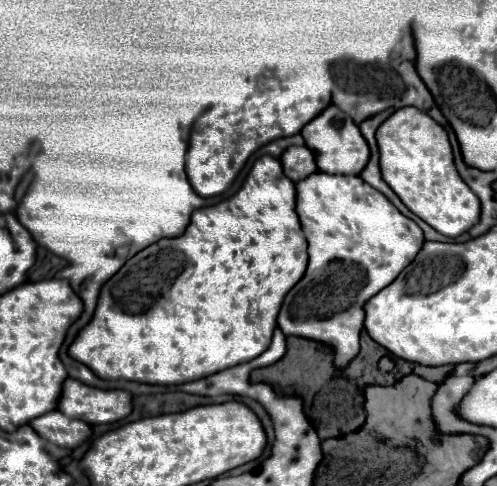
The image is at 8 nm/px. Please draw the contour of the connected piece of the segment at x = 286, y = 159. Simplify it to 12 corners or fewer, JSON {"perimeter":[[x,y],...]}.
{"perimeter":[[290,146],[280,162],[294,182],[318,170],[308,146]]}

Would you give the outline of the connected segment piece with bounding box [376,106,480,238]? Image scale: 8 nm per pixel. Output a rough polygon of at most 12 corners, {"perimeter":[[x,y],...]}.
{"perimeter":[[418,108],[378,128],[380,168],[448,238],[478,224],[448,132]]}

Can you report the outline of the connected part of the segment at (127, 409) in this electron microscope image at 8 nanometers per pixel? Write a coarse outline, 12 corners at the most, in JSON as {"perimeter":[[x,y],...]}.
{"perimeter":[[68,378],[58,410],[90,424],[132,412],[132,394]]}

